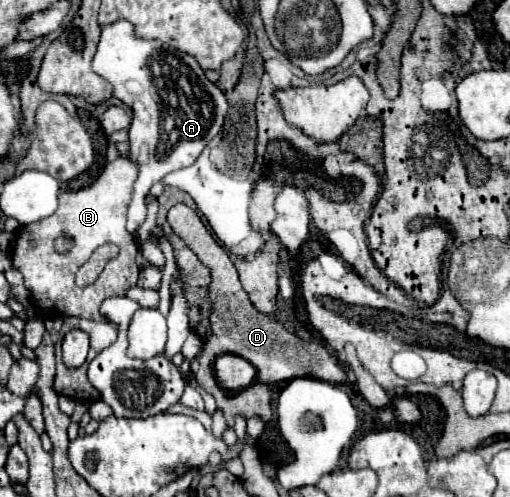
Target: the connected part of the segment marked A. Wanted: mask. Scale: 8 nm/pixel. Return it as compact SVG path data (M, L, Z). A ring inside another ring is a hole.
M118 20L102 28L102 36L92 58L92 70L106 78L114 86L114 96L120 98L134 112L132 124L128 128L128 142L130 142L130 160L138 164L138 178L134 182L134 194L128 206L128 224L126 224L126 230L134 232L146 218L146 194L150 186L160 182L168 172L190 166L200 156L204 146L222 130L228 102L224 92L218 90L218 86L204 76L204 70L190 54L184 54L160 40L138 38L134 32L134 24L128 20Z

